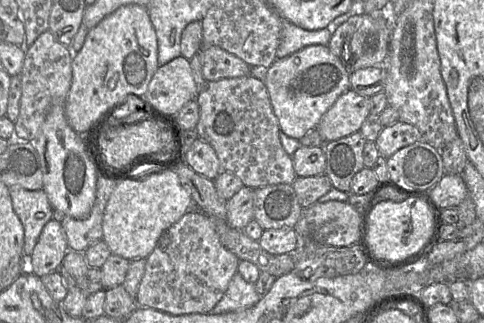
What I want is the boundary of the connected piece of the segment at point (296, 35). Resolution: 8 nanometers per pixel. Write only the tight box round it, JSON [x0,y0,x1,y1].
[276,20,331,59]

